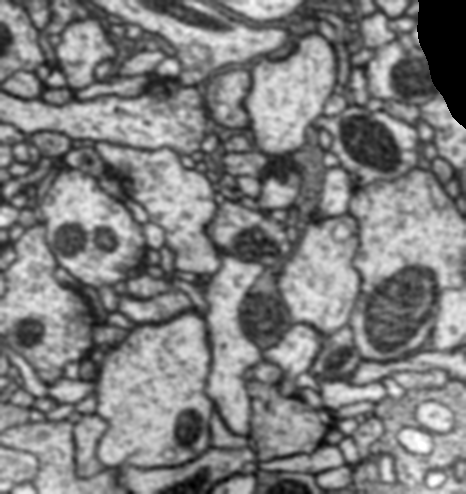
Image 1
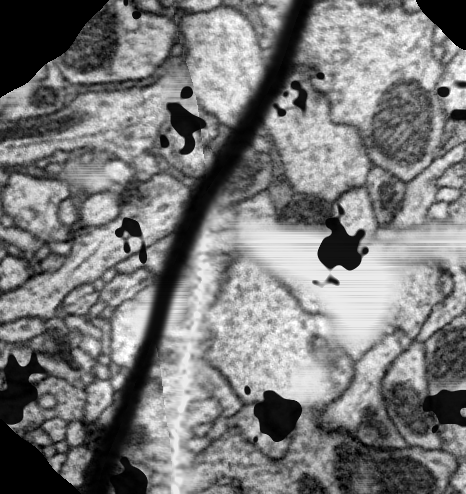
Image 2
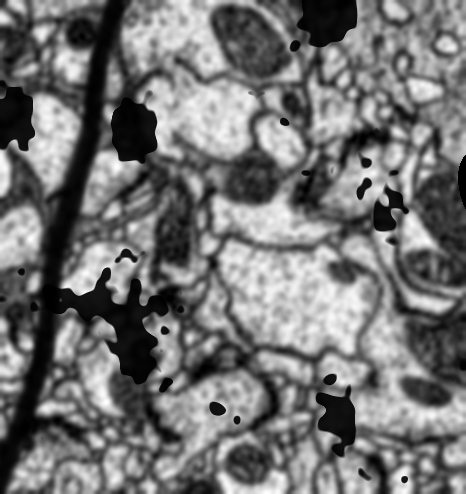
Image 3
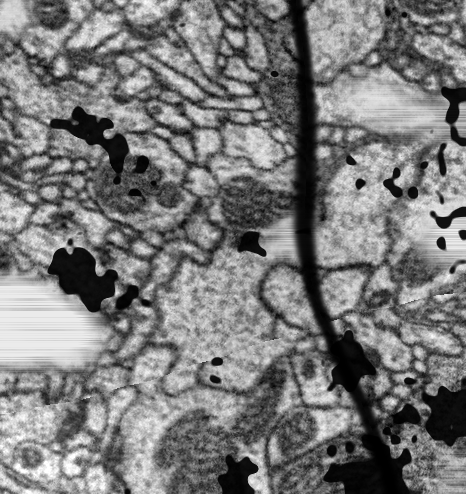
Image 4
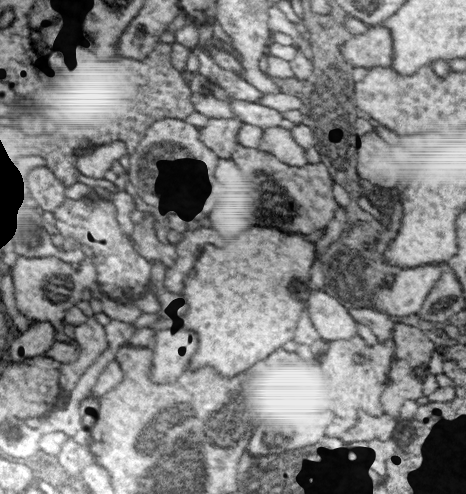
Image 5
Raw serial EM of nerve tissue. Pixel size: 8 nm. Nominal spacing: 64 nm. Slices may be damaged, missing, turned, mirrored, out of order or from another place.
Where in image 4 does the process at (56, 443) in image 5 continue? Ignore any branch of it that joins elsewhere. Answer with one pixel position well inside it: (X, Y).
(75, 462)

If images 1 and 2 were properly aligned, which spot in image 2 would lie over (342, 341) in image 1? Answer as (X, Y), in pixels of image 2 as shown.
(379, 191)

